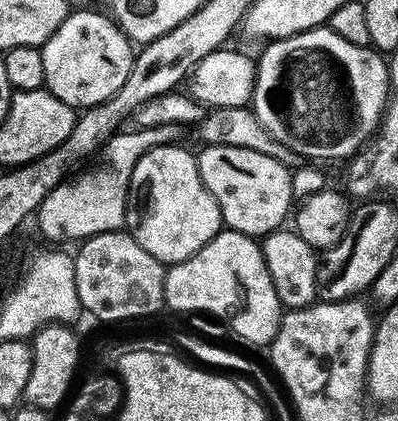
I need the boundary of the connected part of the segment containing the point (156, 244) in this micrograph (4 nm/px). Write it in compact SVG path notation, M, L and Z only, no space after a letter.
M185 145L156 147L136 164L134 181L135 191L143 190L146 193L146 219L138 226L137 245L143 246L156 260L160 260L167 267L183 265L195 258L217 234L223 233L221 209L218 201L210 194L201 179L201 170L198 167L198 159L194 154L190 155L185 150Z

